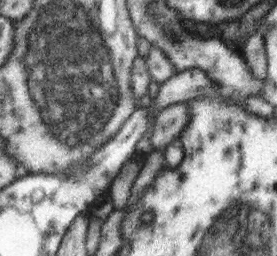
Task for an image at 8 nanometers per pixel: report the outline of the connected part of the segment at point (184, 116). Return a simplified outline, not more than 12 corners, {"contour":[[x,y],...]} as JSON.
{"contour":[[187,102],[159,111],[149,143],[162,149],[188,127]]}

